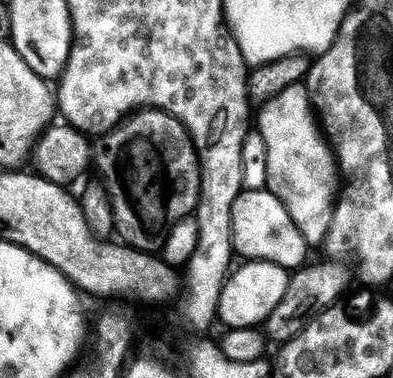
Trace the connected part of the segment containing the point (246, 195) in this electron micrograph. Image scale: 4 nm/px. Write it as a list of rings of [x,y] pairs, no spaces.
[[[267,189],[246,190],[233,203],[233,249],[247,261],[268,261],[288,271],[302,269],[309,261],[307,240],[297,231],[297,223],[293,223],[281,199]]]

